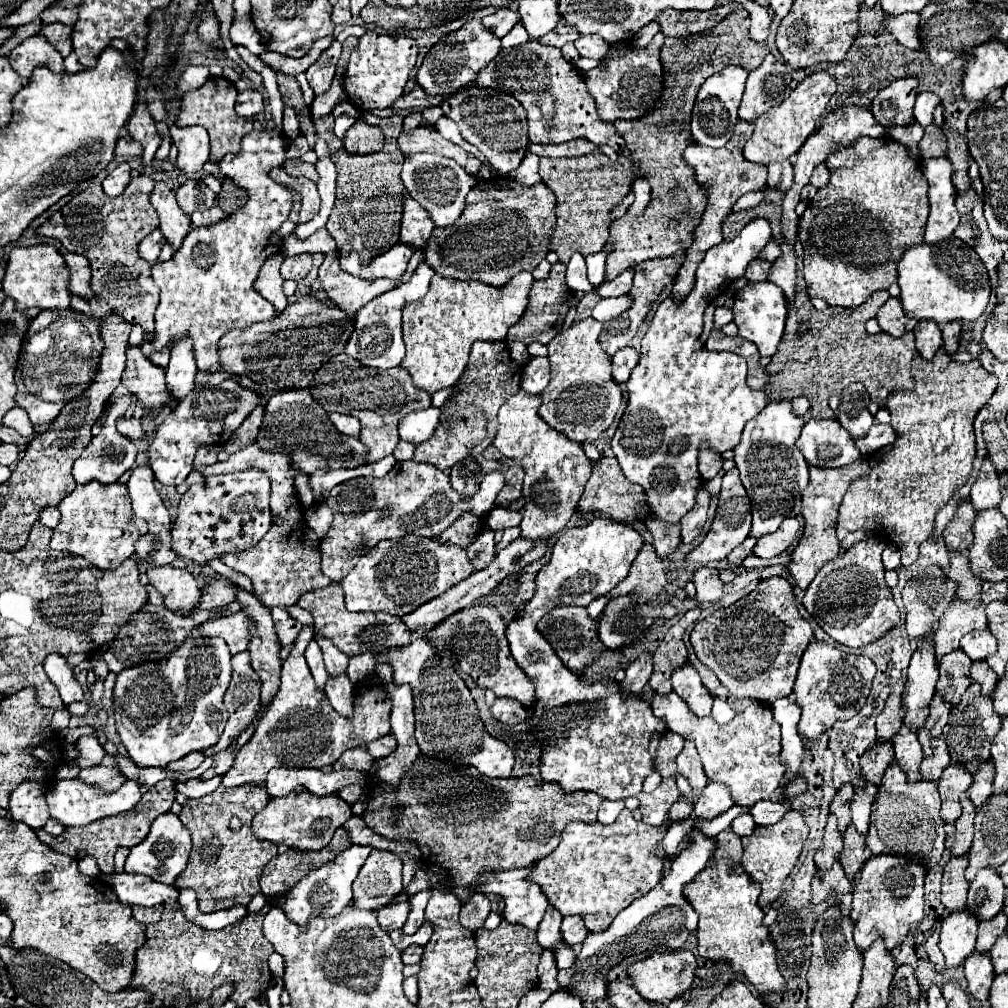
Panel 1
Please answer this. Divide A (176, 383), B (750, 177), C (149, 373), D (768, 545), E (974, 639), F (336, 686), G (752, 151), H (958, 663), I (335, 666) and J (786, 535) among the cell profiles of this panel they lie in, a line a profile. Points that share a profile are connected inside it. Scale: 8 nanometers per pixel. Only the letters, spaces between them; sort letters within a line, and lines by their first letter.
A
B
C
D J
E
F
G
H
I

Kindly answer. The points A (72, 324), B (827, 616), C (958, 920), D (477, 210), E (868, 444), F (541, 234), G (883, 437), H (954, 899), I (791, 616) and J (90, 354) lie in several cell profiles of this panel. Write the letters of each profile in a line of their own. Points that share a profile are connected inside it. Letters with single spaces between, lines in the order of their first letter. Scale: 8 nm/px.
A J
B
C
D F
E G
H
I

